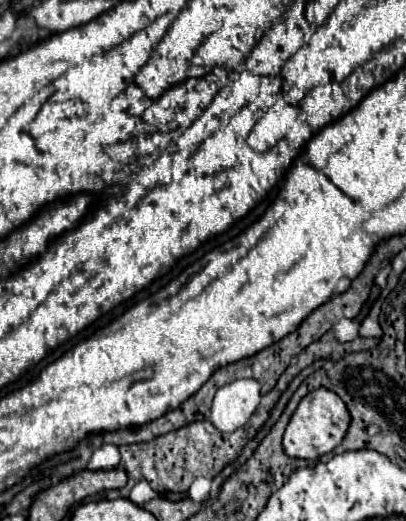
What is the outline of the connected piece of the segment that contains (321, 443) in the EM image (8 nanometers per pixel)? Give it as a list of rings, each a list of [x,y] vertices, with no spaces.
[[[316,389],[312,393],[308,393],[300,403],[298,409],[294,411],[286,433],[284,433],[284,453],[288,457],[296,457],[296,459],[318,459],[326,453],[330,453],[346,435],[350,427],[350,413],[344,405],[344,401],[330,389]]]

